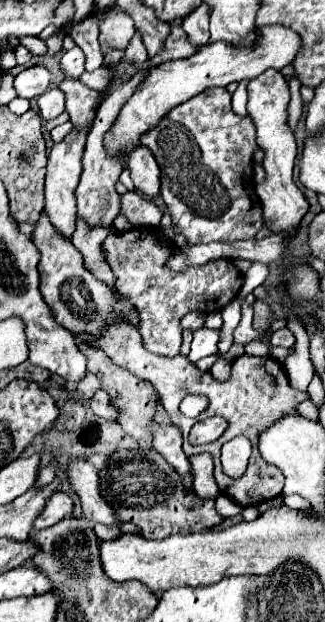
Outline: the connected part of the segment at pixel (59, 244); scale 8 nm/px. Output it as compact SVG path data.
M46 214L40 216L40 220L34 228L32 240L42 254L40 264L38 264L40 292L58 324L62 324L66 330L70 330L76 338L78 338L78 334L88 334L88 336L92 336L92 340L100 340L100 334L102 334L104 326L108 326L108 322L130 324L126 314L120 314L118 310L114 310L116 302L120 302L120 296L110 286L102 284L84 266L84 258L80 258L80 252L72 246L70 240L56 234L56 230L48 222Z

